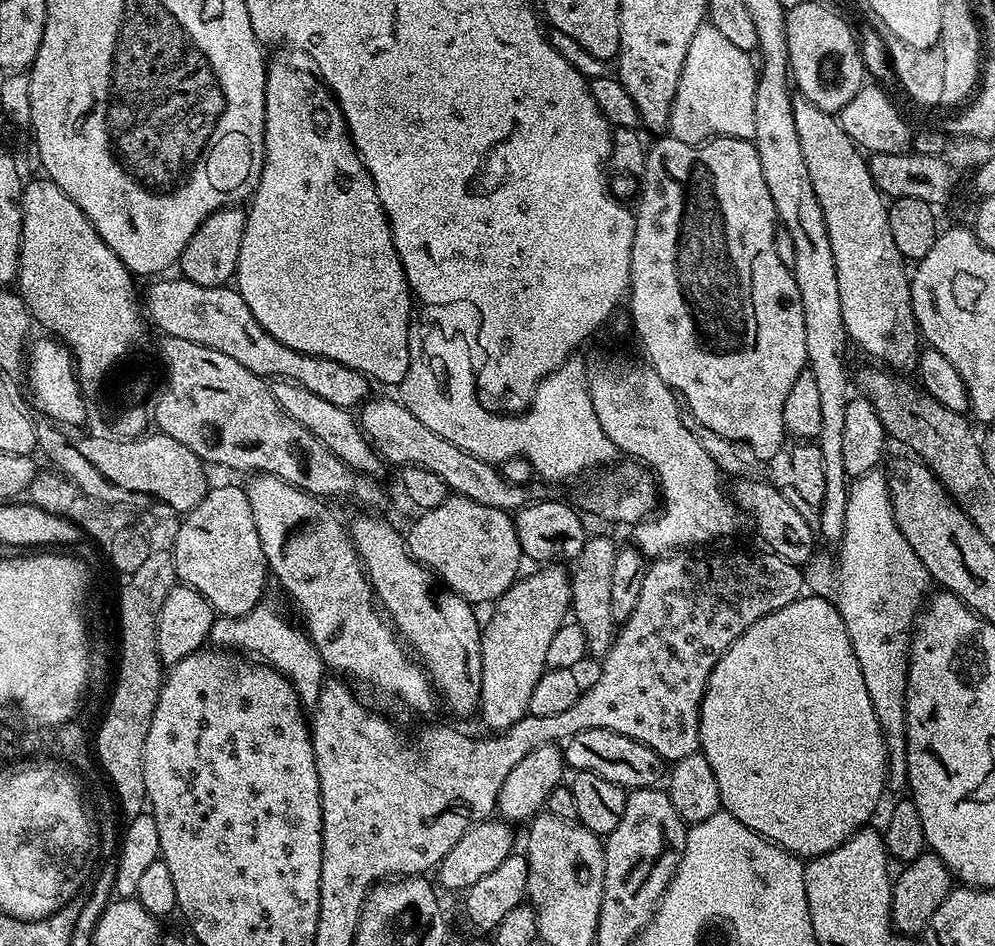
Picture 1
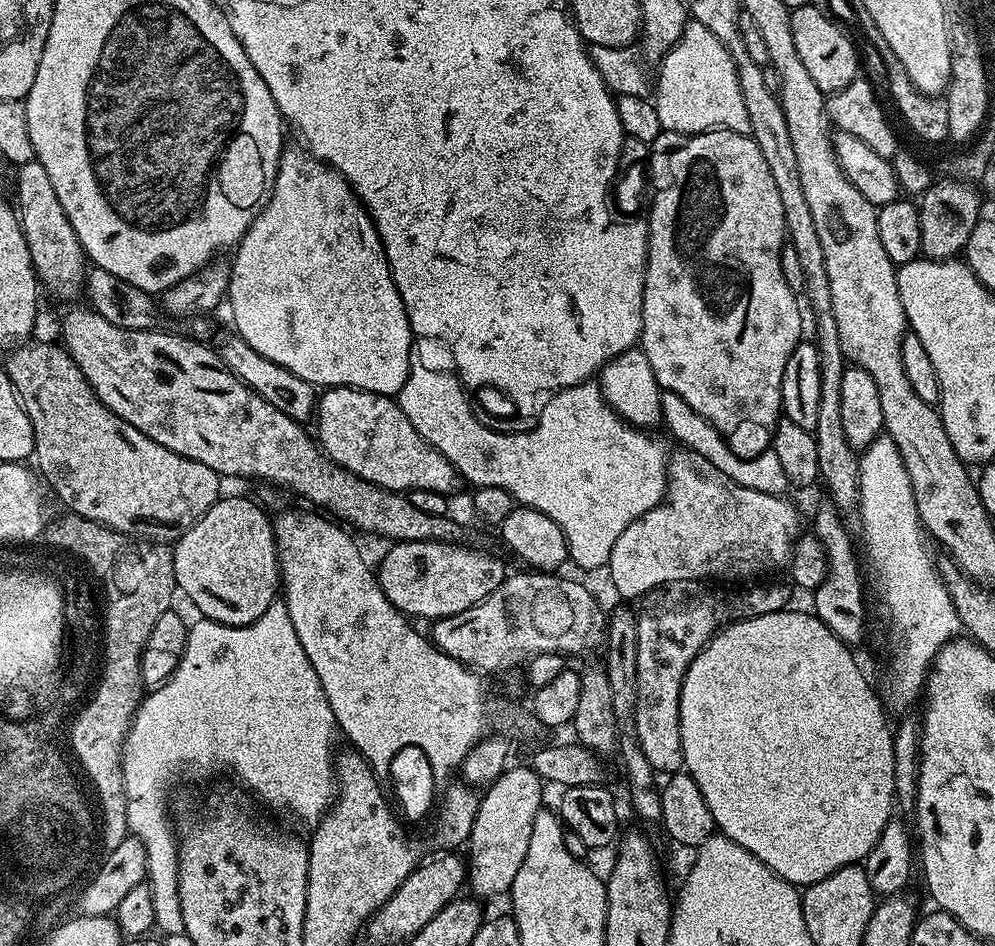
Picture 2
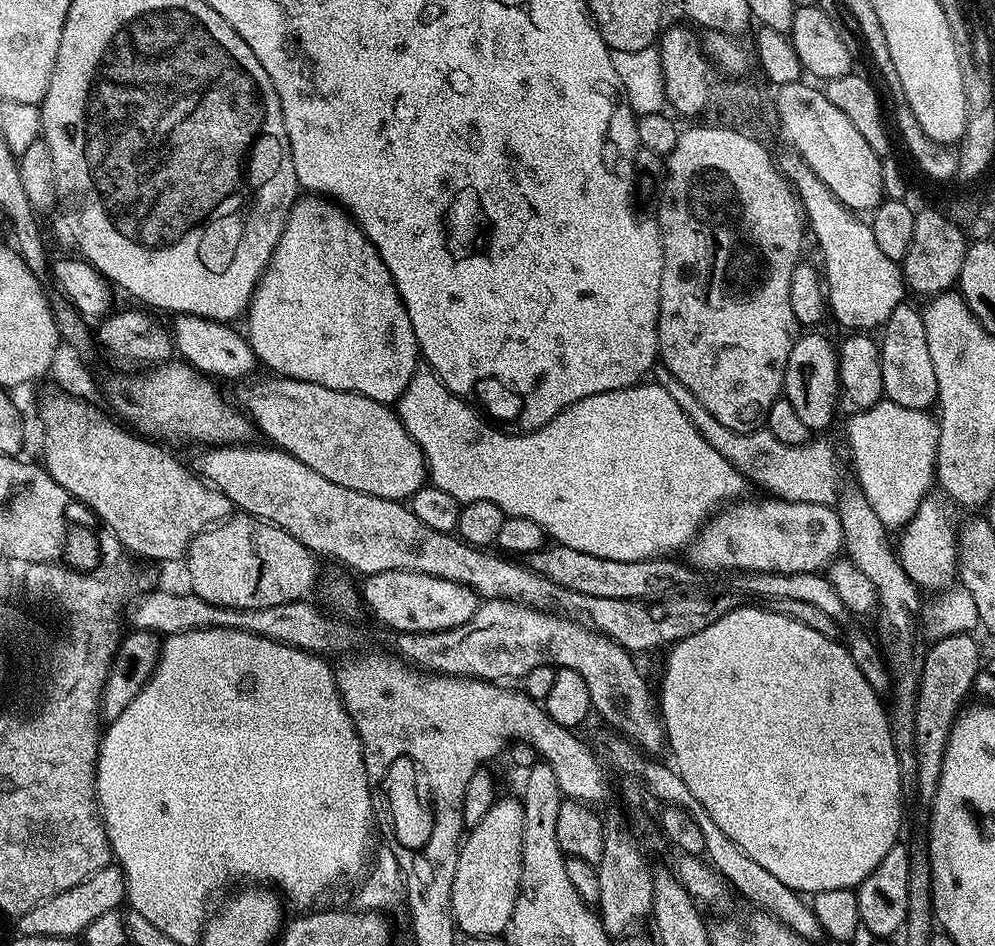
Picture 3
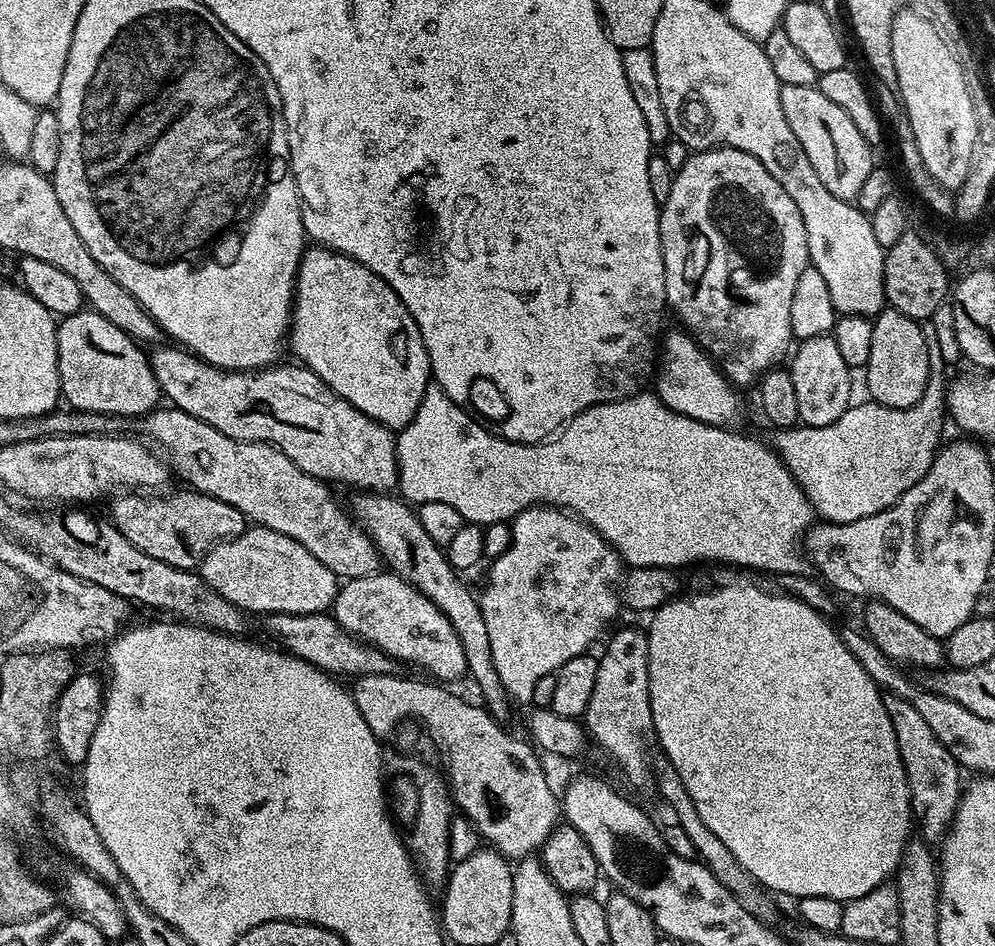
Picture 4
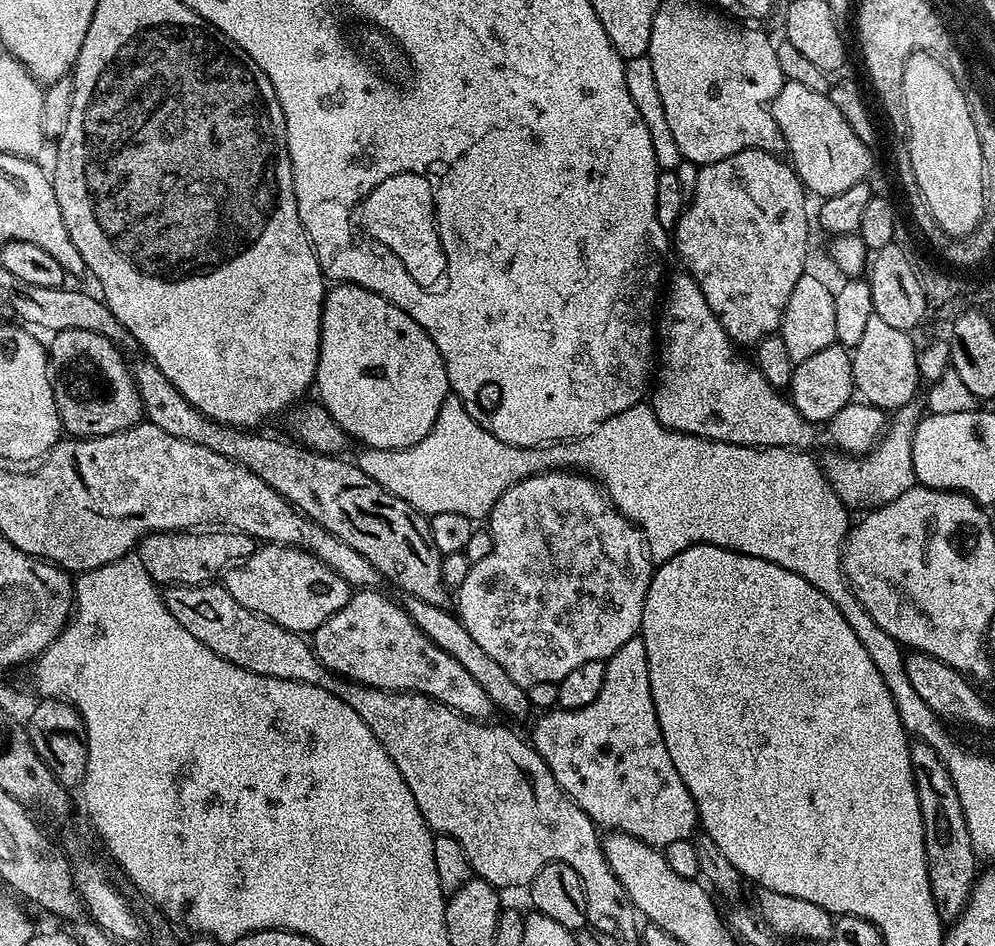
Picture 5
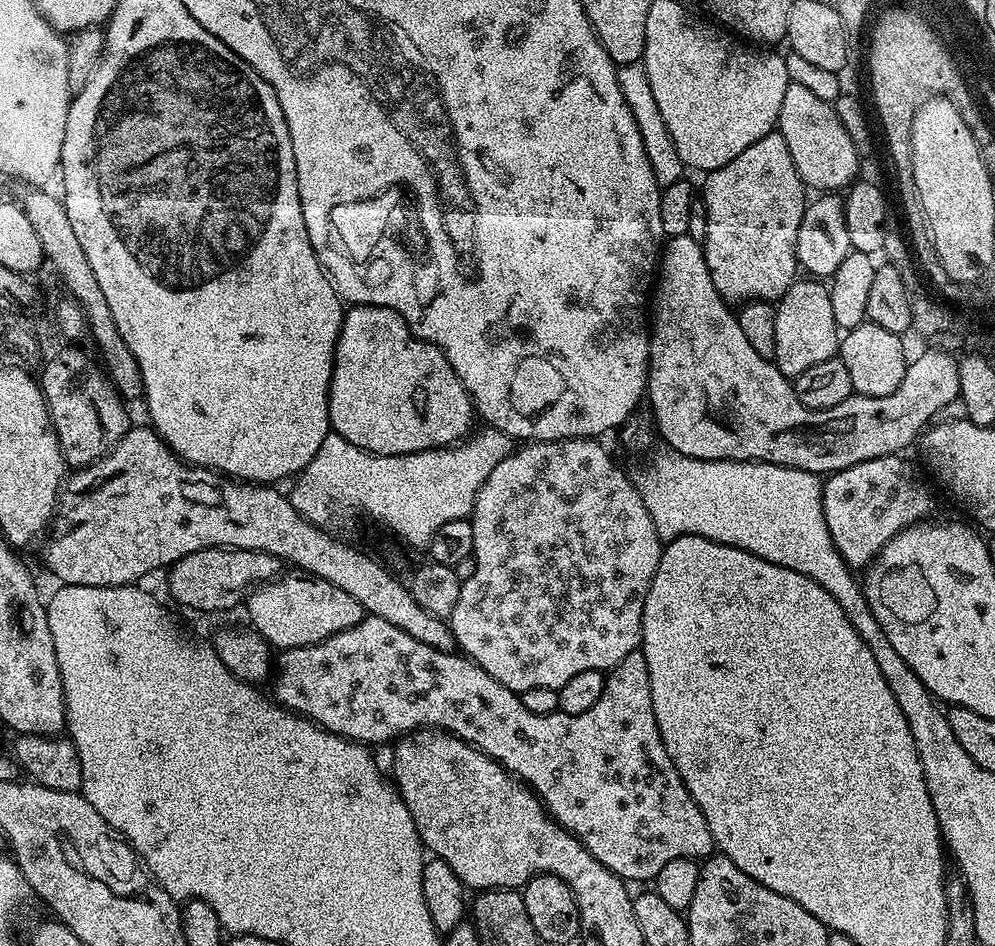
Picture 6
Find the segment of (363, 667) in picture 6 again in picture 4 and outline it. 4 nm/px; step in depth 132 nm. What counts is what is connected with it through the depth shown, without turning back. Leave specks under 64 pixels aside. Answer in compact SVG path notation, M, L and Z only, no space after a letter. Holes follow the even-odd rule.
M381 570L372 576L344 580L336 594L334 615L351 636L374 645L397 662L405 660L425 668L429 672L425 673L437 681L452 682L448 680L467 673L466 654L450 618L410 581L391 571ZM643 627L614 632L612 641L604 648L604 656L599 657L594 694L590 694L582 723L591 743L593 740L620 767L630 787L649 787L653 775L648 747L653 747L654 733L648 693L648 634Z

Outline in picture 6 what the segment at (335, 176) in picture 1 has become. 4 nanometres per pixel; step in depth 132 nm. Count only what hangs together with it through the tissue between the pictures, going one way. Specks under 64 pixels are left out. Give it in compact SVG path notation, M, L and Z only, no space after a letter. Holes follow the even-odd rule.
M357 304L344 313L336 343L336 364L328 391L328 422L346 442L376 456L401 456L455 446L473 431L472 399L441 348L419 340L399 314L377 304Z

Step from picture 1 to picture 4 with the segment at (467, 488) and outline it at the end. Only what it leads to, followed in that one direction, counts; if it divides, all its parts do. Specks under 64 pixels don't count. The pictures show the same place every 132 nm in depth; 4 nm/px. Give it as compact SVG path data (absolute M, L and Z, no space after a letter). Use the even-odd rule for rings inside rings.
M156 346L148 352L148 361L154 370L161 393L170 399L171 407L181 408L186 414L214 426L222 434L235 440L261 440L273 444L294 466L306 474L325 482L337 480L349 484L349 489L366 492L391 493L397 487L400 467L396 461L396 436L393 429L382 426L374 418L362 414L337 392L332 392L318 374L299 363L277 363L275 366L250 372L230 372L196 359L193 353L180 346Z

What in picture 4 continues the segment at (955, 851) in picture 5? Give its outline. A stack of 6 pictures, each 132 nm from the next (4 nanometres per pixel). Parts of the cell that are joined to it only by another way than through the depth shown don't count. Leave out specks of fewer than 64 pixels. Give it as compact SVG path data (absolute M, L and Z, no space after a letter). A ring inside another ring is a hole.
M884 696L886 714L890 714L890 726L894 726L894 738L898 742L898 754L902 758L902 766L906 770L910 802L912 803L912 819L918 829L919 839L925 842L943 841L944 835L951 829L956 819L956 807L960 804L962 769L960 763L938 742L934 730L922 719L922 714L898 696Z

